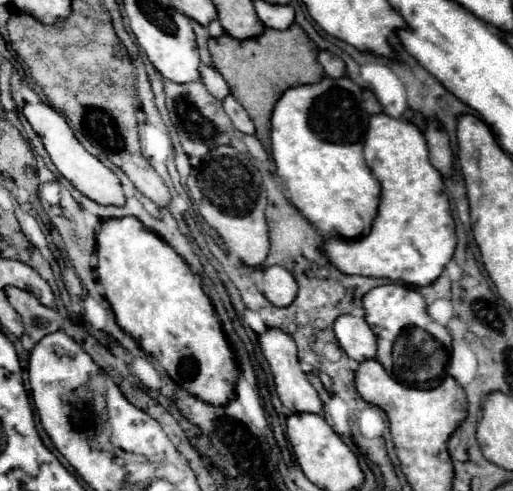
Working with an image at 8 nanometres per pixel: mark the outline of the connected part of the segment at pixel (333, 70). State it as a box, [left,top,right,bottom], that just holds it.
[318,50,346,78]

